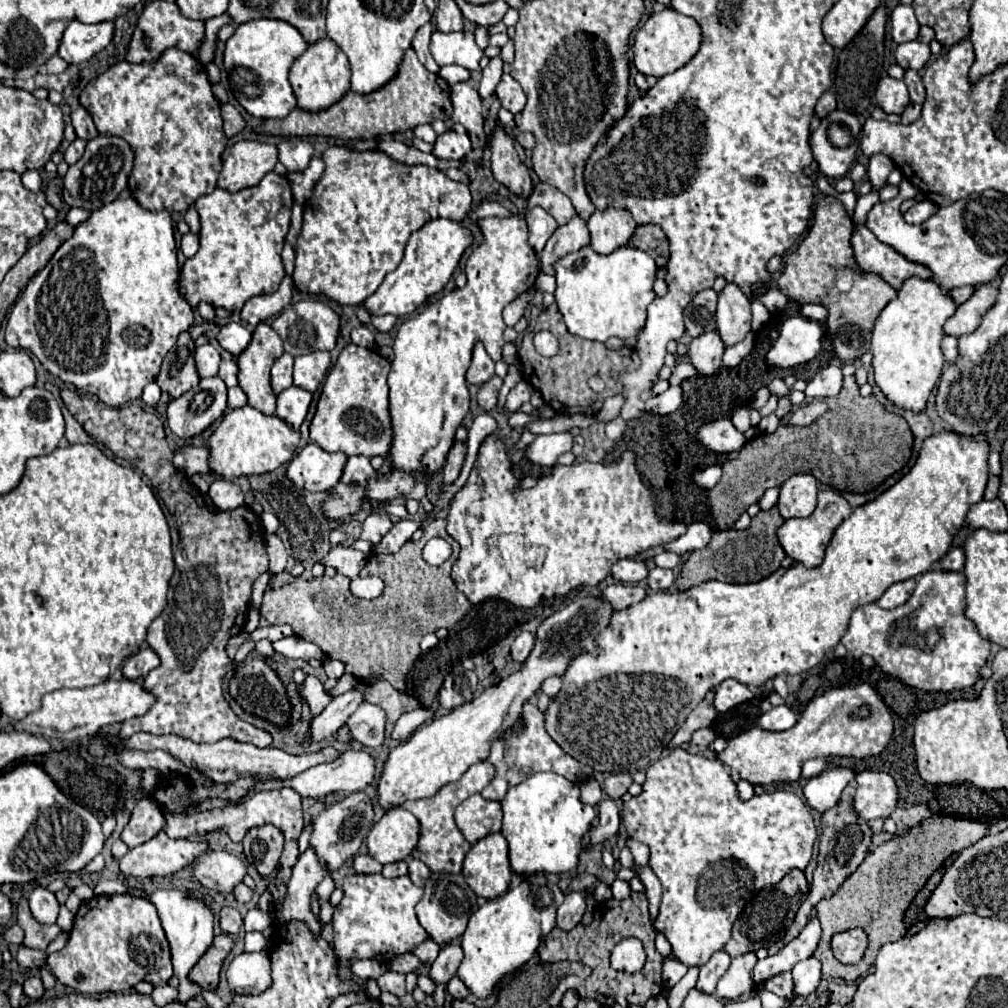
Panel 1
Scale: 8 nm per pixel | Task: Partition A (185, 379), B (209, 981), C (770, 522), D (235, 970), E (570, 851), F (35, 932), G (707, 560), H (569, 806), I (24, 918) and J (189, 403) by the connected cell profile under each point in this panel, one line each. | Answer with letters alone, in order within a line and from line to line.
A
B
C G
D
E H
F I
J

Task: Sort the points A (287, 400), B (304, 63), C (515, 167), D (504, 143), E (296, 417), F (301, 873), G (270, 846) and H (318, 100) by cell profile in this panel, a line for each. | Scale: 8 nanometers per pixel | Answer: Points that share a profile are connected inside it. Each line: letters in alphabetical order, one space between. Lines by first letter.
A E
B H
C D
F
G

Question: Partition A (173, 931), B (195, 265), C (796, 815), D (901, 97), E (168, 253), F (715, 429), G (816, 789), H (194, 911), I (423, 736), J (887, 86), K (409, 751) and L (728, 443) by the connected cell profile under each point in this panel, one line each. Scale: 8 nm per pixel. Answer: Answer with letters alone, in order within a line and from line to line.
A H
B
C
D J
E
F L
G
I K

